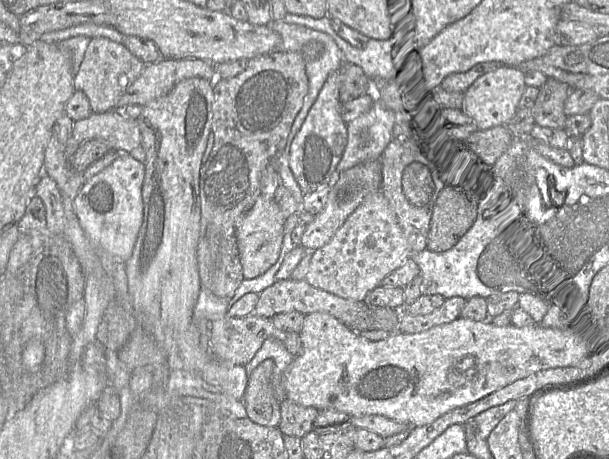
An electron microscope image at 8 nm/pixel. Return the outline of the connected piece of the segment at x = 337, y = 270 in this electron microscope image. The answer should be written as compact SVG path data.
M379 189L362 201L327 244L314 250L305 280L339 297L364 301L369 291L412 254L394 211Z

